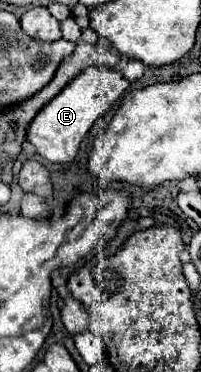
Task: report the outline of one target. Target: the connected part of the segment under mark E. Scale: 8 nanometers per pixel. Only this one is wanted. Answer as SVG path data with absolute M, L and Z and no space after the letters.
M97 65L87 67L75 79L71 79L67 87L61 93L57 93L33 117L33 121L27 127L27 141L35 145L41 157L53 163L73 161L91 125L115 105L115 101L127 91L127 87L129 87L129 81L121 75L121 71L109 69L109 67L97 67Z

